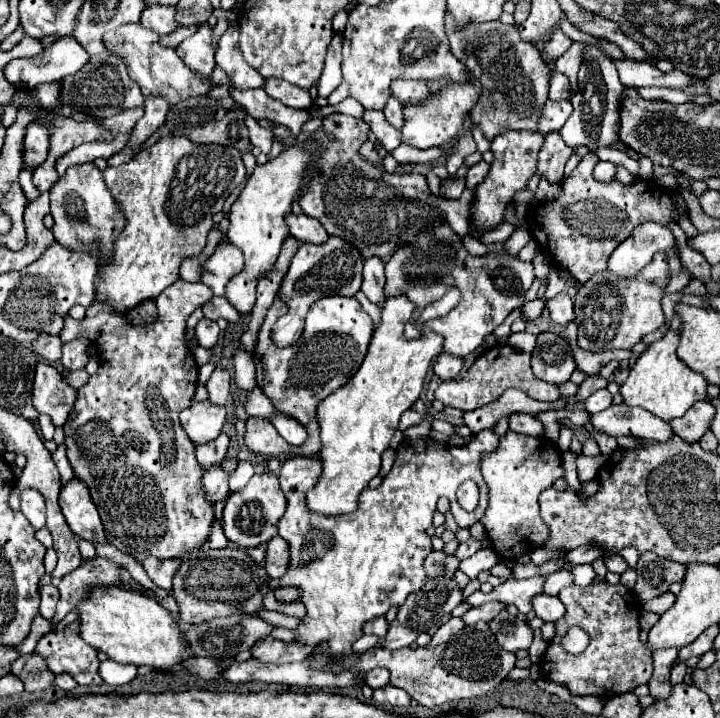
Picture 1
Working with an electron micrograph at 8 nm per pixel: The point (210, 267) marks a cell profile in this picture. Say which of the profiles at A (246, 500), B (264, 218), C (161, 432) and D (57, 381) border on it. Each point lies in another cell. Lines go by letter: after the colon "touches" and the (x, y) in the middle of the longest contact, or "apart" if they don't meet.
A: apart
B: touches (239, 271)
C: touches (207, 287)
D: apart

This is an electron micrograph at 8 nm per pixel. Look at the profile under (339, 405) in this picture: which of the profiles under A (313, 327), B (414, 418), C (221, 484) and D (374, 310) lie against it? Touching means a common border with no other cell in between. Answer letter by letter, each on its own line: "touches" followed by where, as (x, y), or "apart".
A: touches (334, 391)
B: touches (401, 417)
C: apart
D: touches (380, 318)

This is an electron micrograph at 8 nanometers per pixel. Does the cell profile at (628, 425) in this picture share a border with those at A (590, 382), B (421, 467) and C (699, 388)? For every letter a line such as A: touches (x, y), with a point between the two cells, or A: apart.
A: apart
B: apart
C: touches (648, 411)

